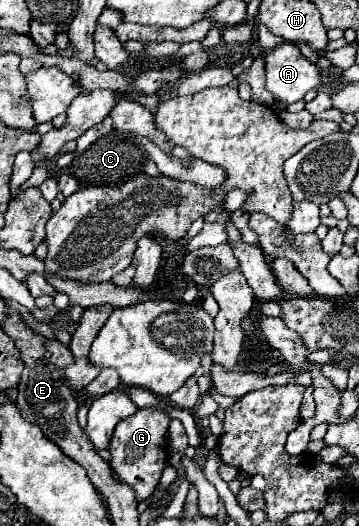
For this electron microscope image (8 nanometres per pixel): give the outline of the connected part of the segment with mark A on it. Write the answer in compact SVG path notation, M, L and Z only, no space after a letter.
M283 43L265 55L267 89L275 99L295 103L305 97L307 91L317 89L321 83L321 71L315 63L305 59L293 43Z

